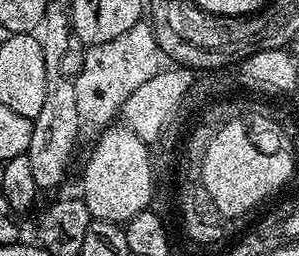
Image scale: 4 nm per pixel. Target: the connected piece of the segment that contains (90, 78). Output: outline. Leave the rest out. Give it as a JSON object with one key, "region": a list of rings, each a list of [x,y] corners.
{"region":[[[145,19],[137,20],[124,34],[120,34],[108,42],[89,45],[83,52],[86,53],[82,56],[82,73],[79,76],[75,75],[73,82],[76,90],[76,110],[79,121],[86,123],[87,120],[90,124],[109,125],[110,118],[121,111],[122,104],[132,94],[132,90],[138,90],[144,82],[148,82],[148,78],[152,78],[164,68],[164,57],[156,42],[156,34]]]}

